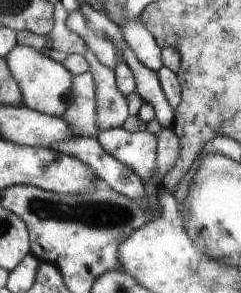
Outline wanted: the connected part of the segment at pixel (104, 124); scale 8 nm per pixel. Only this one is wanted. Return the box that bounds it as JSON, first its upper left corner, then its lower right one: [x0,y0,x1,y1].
[83,48,129,131]

